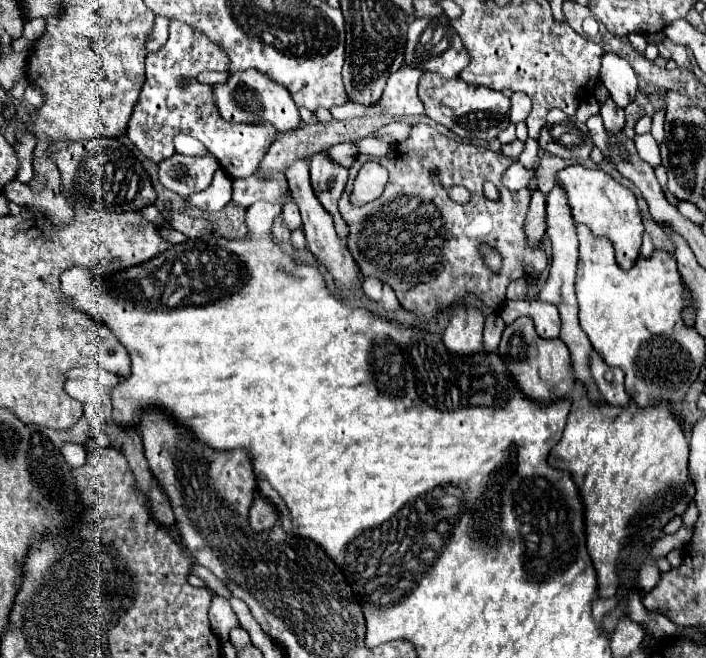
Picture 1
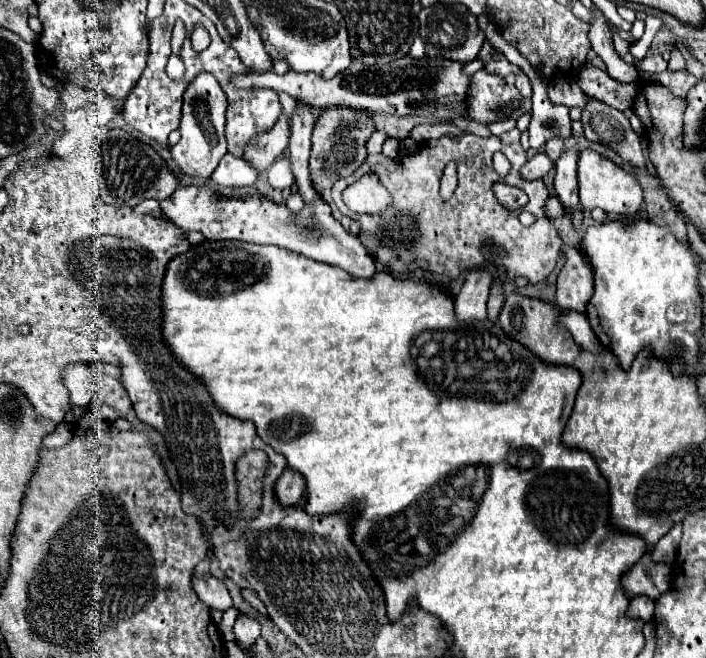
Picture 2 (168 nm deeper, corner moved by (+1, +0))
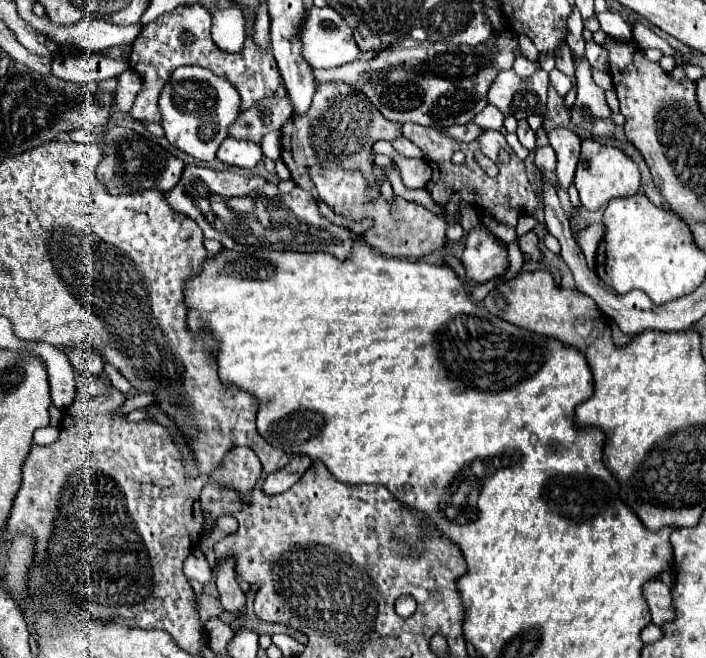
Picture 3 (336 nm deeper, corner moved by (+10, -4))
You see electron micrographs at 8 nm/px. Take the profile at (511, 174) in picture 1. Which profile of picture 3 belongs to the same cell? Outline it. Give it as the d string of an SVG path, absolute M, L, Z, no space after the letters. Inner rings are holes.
M550 145L546 147L540 147L538 153L536 153L536 159L534 159L534 165L540 173L552 173L556 169L556 155L554 155L554 149Z

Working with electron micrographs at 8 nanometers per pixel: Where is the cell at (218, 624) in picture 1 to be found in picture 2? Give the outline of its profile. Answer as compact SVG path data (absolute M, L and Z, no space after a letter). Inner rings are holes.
M211 573L203 575L203 577L195 577L191 581L195 593L199 595L199 599L203 603L207 603L211 609L219 609L219 611L225 611L229 609L233 603L231 603L231 595L225 587L225 583L217 577L213 577Z

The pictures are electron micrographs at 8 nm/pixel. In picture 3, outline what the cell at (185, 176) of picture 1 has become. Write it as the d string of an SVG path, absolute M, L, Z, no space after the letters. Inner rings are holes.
M198 65L180 67L172 73L168 85L164 85L164 89L160 93L162 127L164 127L164 133L166 133L166 139L170 141L170 145L178 147L182 153L194 157L196 161L208 163L216 157L216 149L226 139L228 127L236 121L238 105L240 105L240 95L236 93L236 89L232 89L232 85L228 85L228 81L222 81L222 77L216 77L212 71L198 67Z

